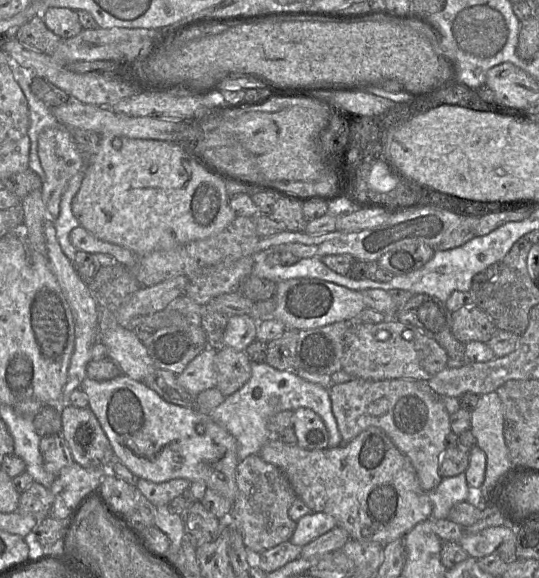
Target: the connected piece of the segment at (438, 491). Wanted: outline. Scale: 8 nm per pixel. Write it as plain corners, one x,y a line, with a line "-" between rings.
465,472
442,478
440,484
427,492
432,503
431,519
445,519
451,508
469,497
469,485

